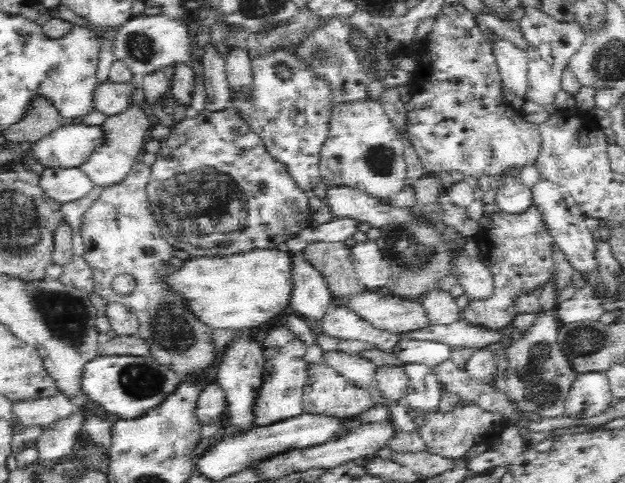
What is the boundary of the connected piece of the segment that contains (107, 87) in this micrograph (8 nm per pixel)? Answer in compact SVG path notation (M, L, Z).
M135 80L126 83L110 84L108 82L97 86L94 94L95 109L108 117L120 115L134 106L134 93L140 82Z

